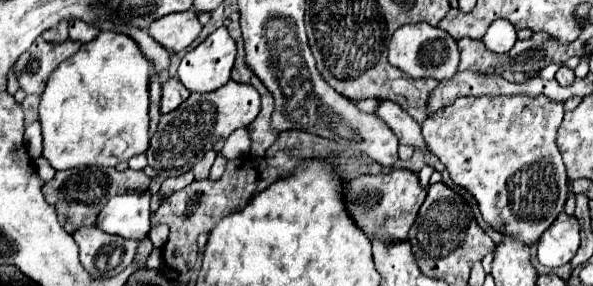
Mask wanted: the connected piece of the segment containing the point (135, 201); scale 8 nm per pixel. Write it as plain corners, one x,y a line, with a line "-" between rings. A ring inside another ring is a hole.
149,192
115,196
101,210
97,218
97,226
107,234
143,240
147,238
147,232
151,228
149,200
151,200

